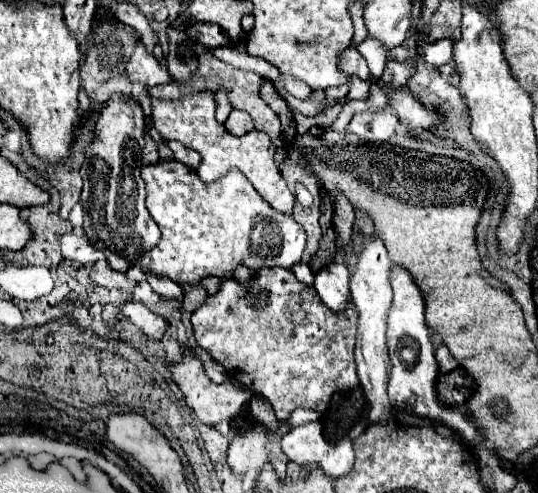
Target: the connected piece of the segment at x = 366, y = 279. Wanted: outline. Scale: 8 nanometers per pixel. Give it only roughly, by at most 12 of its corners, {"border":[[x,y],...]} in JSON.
{"border":[[357,209],[365,241],[349,291],[359,309],[355,361],[369,421],[385,423],[385,319],[391,259],[373,219]]}

